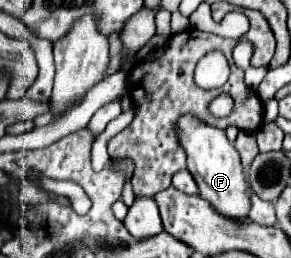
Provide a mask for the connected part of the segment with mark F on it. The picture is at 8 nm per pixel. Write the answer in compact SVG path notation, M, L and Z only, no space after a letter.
M183 115L177 119L177 139L179 145L185 149L187 169L199 185L199 195L205 197L219 213L233 219L245 219L249 213L247 181L243 177L239 153L227 139L225 131L207 125L199 117Z

